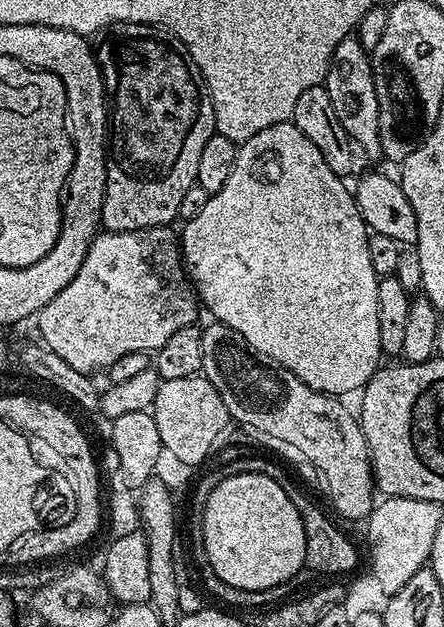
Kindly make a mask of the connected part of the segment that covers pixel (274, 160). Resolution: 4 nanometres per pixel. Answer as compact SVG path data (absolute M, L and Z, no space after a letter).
M293 121L272 124L256 136L238 146L236 164L232 164L232 176L224 180L224 188L210 195L204 208L185 223L180 230L180 249L184 259L187 275L200 299L201 305L210 309L211 319L222 322L232 332L241 336L243 342L263 359L275 366L291 370L308 388L319 390L321 394L342 396L345 390L361 391L366 382L380 368L384 355L380 348L380 323L376 320L376 284L379 275L372 268L372 259L368 257L368 240L370 234L366 221L360 216L358 203L355 202L351 187L346 187L343 179L320 156L316 144L296 128Z

